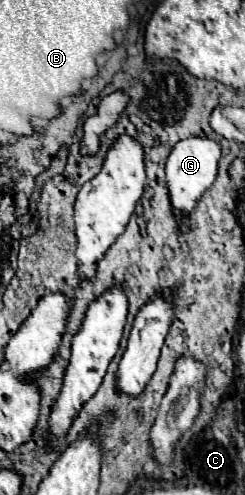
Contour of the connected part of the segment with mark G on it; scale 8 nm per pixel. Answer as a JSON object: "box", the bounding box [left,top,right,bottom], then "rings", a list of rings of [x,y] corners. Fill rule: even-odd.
{"box":[166,137,220,221],"rings":[[[190,137],[176,143],[166,163],[166,183],[168,183],[168,193],[170,193],[170,209],[174,217],[180,217],[182,221],[190,219],[194,205],[216,179],[218,159],[220,159],[220,145],[212,139]]]}

